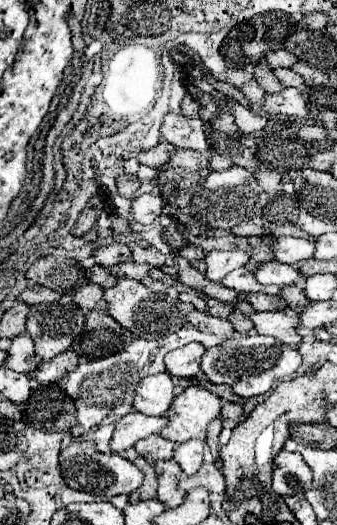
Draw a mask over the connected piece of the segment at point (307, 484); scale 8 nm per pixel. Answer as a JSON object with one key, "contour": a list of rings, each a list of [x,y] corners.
{"contour":[[[282,450],[274,460],[272,488],[280,496],[304,494],[312,488],[312,470],[300,452]]]}

